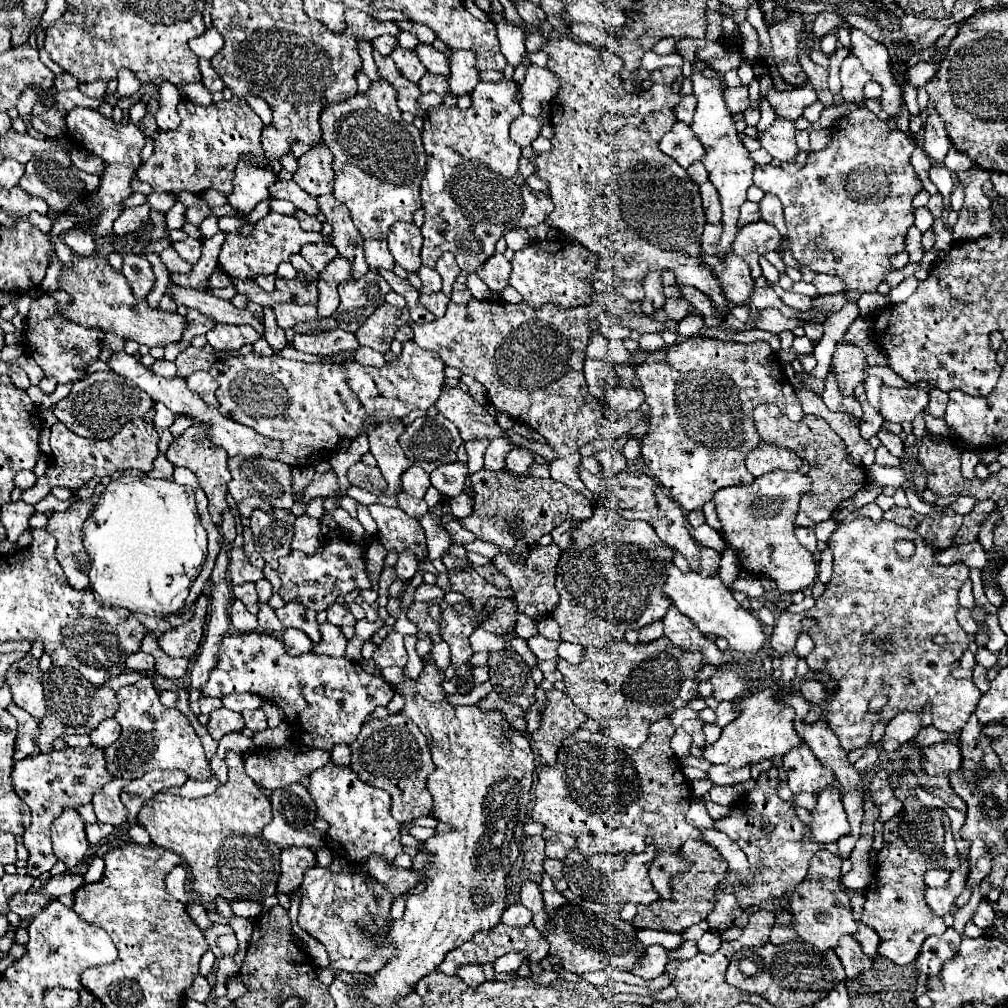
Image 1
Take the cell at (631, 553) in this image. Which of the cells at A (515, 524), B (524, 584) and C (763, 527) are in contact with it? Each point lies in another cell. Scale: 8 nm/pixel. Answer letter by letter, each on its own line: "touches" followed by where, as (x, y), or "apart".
A: touches (588, 517)
B: touches (555, 582)
C: apart

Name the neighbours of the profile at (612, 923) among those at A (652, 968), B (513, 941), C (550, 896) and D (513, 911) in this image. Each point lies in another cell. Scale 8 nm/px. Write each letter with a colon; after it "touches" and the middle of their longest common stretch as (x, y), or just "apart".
A: touches (635, 964)
B: touches (543, 935)
C: touches (544, 903)
D: touches (527, 909)

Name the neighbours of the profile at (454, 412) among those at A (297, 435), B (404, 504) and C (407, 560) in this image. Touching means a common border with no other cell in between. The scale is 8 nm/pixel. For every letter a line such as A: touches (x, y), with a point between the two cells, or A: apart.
A: touches (439, 394)
B: apart
C: apart

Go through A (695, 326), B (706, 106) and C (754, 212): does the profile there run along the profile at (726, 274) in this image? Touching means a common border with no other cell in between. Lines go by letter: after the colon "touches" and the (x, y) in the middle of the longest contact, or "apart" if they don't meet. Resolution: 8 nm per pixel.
A: apart
B: touches (724, 257)
C: apart

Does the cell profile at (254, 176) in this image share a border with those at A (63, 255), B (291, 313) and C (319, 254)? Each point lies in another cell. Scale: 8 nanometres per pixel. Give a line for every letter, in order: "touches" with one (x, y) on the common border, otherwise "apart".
A: apart
B: apart
C: apart

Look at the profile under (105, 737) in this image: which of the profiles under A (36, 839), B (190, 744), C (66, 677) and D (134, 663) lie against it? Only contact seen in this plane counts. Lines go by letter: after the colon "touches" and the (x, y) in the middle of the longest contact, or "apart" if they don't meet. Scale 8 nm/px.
A: touches (96, 747)
B: touches (119, 733)
C: touches (99, 723)
D: apart

